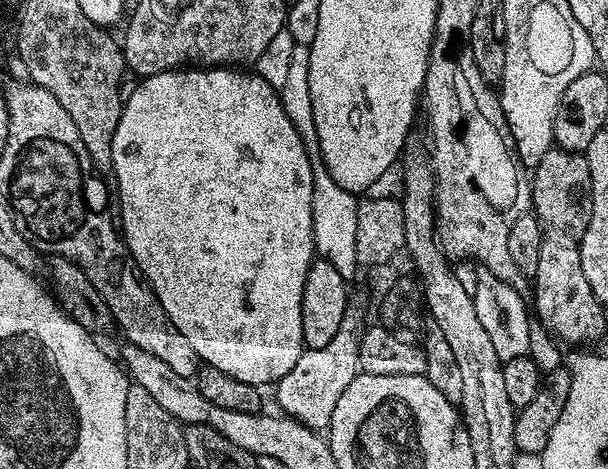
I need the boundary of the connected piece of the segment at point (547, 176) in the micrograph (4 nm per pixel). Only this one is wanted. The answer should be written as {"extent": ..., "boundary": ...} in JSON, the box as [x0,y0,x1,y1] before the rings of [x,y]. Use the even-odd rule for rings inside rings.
{"extent":[530,148,592,235],"boundary":[[[552,148],[549,153],[542,155],[542,163],[538,163],[538,167],[531,174],[530,184],[531,208],[549,230],[560,235],[579,235],[586,231],[592,214],[592,184],[590,167],[583,153],[567,153],[562,148]]]}

